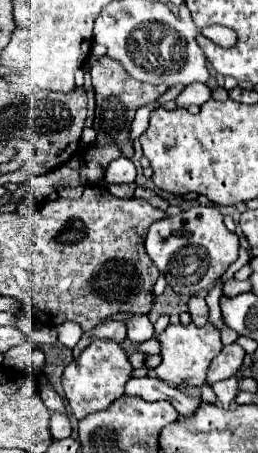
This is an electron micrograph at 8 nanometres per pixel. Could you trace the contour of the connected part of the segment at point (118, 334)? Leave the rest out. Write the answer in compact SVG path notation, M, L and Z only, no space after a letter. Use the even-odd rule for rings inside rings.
M104 322L104 324L98 324L96 328L88 330L82 334L80 342L74 346L74 358L80 356L80 352L92 342L92 340L98 340L98 338L104 338L104 340L114 340L114 342L122 342L126 338L126 330L124 330L124 324L122 322Z

